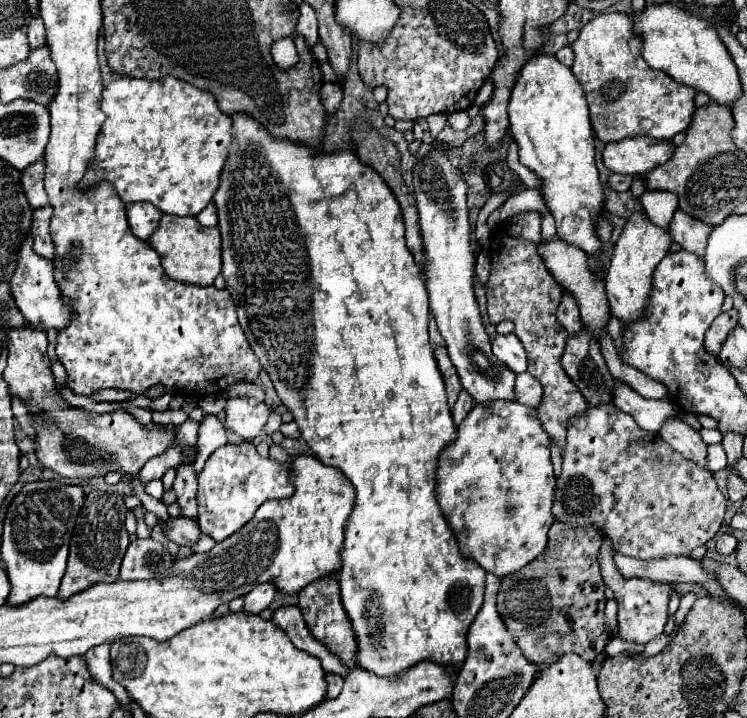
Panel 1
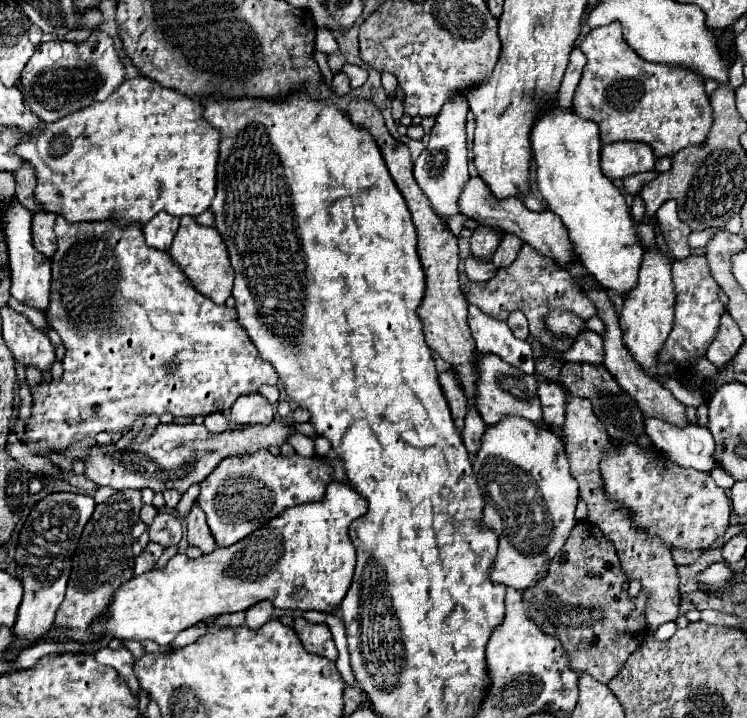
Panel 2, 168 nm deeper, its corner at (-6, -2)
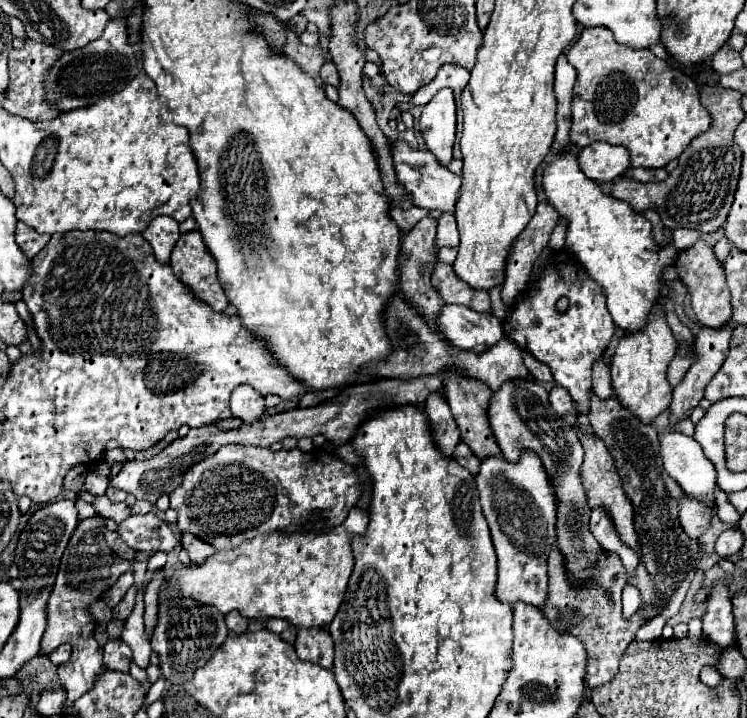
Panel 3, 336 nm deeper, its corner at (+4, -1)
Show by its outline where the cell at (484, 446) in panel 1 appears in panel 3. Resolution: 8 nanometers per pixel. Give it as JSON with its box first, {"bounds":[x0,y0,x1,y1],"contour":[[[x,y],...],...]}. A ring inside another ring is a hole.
{"bounds":[476,449,558,607],"contour":[[[528,449],[522,451],[516,463],[504,459],[502,455],[490,455],[480,461],[476,487],[498,557],[496,597],[506,603],[524,601],[534,607],[542,607],[548,593],[546,559],[556,543],[554,525],[558,515],[556,495],[548,473],[544,471],[544,463],[540,463],[538,455]]]}

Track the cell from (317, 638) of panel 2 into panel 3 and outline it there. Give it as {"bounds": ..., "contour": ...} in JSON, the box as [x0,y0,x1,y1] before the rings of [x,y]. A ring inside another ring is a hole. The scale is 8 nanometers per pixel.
{"bounds":[294,629,334,669],"contour":[[[300,629],[294,647],[302,661],[310,661],[320,667],[332,669],[334,643],[326,629]]]}

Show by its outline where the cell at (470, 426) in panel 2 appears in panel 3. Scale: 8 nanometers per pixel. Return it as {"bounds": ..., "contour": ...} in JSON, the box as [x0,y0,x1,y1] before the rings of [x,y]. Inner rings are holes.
{"bounds":[454,443,480,475],"contour":[[[458,443],[456,445],[456,451],[454,451],[454,459],[462,465],[462,467],[466,467],[472,475],[476,475],[478,473],[478,465],[480,465],[480,459],[476,459],[476,455],[472,453],[472,449],[466,445],[466,443]]]}

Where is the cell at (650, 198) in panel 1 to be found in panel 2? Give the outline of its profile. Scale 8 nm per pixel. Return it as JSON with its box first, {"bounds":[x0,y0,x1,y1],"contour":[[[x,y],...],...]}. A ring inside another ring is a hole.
{"bounds":[656,200,690,260],"contour":[[[672,200],[666,202],[666,204],[662,204],[662,208],[658,208],[658,212],[656,212],[656,218],[658,218],[660,230],[662,230],[664,242],[666,242],[666,246],[672,252],[672,258],[674,260],[688,258],[690,256],[690,248],[688,248],[690,228],[688,228],[688,224],[684,224],[678,218],[676,204]]]}

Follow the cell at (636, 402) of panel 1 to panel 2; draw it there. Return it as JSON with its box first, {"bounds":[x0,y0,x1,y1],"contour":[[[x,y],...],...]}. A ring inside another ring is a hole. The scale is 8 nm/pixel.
{"bounds":[646,418,714,474],"contour":[[[646,418],[646,432],[654,446],[674,464],[710,474],[714,470],[714,438],[702,426],[674,426]]]}

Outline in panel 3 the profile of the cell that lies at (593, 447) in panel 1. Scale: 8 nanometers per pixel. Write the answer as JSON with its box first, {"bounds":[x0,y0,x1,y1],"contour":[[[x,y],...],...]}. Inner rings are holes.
{"bounds":[678,495,712,539],"contour":[[[682,495],[678,499],[678,515],[684,533],[692,539],[698,539],[708,527],[712,519],[712,507],[704,503],[704,499],[692,499],[690,495]]]}

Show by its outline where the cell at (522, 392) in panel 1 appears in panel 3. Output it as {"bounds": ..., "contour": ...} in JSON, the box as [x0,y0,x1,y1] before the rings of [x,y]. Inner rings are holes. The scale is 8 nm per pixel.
{"bounds":[548,385,574,423],"contour":[[[560,385],[552,387],[548,393],[550,399],[550,407],[554,407],[554,411],[558,415],[562,415],[562,419],[566,419],[568,423],[574,423],[574,411],[572,411],[572,399],[568,395],[568,391]]]}

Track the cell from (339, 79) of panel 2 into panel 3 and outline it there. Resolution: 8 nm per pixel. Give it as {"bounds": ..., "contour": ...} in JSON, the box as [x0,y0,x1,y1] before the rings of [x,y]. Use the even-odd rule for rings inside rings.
{"bounds":[320,59,338,87],"contour":[[[330,59],[322,65],[322,69],[320,69],[320,77],[322,77],[324,83],[338,87],[338,71],[336,71],[336,67],[334,67],[334,63],[332,63]]]}

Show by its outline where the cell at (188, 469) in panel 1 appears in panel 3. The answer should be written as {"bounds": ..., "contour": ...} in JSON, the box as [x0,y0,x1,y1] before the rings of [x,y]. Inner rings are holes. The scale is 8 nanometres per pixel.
{"bounds":[180,533,216,565],"contour":[[[182,533],[182,541],[180,543],[188,551],[192,563],[196,563],[196,565],[200,565],[206,557],[216,553],[216,549],[210,543],[204,543],[202,539],[196,539],[194,535],[188,535],[188,533]]]}

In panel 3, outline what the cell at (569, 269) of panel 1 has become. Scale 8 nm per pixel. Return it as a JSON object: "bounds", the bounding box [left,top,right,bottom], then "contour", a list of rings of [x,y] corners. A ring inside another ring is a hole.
{"bounds":[392,143,462,213],"contour":[[[392,143],[392,155],[394,155],[394,163],[396,163],[394,169],[398,175],[398,181],[404,183],[408,193],[412,193],[416,207],[424,207],[424,209],[440,211],[440,213],[454,213],[458,191],[462,187],[460,175],[442,167],[434,155],[428,155],[428,151],[412,149],[406,143]]]}

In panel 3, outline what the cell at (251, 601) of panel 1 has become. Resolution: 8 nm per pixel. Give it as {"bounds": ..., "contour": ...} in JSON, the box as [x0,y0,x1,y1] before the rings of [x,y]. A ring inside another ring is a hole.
{"bounds":[226,611,248,633],"contour":[[[230,611],[226,615],[226,625],[232,633],[244,633],[248,627],[248,619],[244,619],[244,615],[240,615],[238,611]]]}

